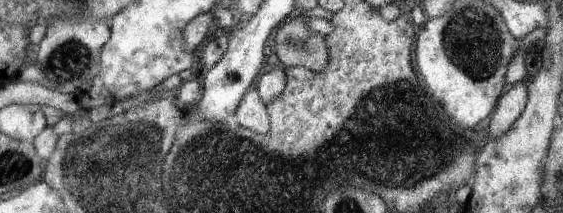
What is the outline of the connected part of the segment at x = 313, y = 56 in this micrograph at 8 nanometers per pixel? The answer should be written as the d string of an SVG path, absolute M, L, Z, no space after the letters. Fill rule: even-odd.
M288 16L276 31L276 55L286 68L306 68L316 74L323 73L329 62L325 37L311 31L306 17Z

